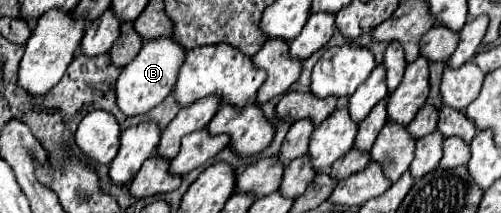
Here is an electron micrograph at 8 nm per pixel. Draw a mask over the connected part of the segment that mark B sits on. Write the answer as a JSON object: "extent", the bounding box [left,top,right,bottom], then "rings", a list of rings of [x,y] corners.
{"extent":[116,37,186,117],"rings":[[[170,37],[166,39],[152,39],[142,45],[140,53],[122,69],[116,81],[116,103],[120,111],[128,117],[136,117],[148,113],[152,107],[162,103],[176,83],[176,75],[180,65],[184,63],[186,51],[178,47]]]}

